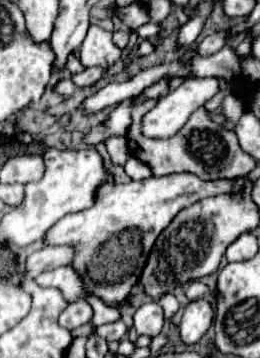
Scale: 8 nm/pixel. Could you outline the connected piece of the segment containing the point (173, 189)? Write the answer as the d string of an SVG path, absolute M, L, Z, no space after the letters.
M194 174L150 176L128 184L104 182L104 186L96 190L96 202L90 212L70 214L70 218L56 222L44 236L44 244L72 246L76 254L72 266L74 270L80 270L80 274L86 274L88 290L92 290L92 294L96 294L96 298L100 298L106 306L120 308L130 302L128 292L138 286L140 270L144 270L144 262L148 260L156 238L172 222L172 218L182 208L188 208L206 196L238 192L242 186L244 178L204 182Z

